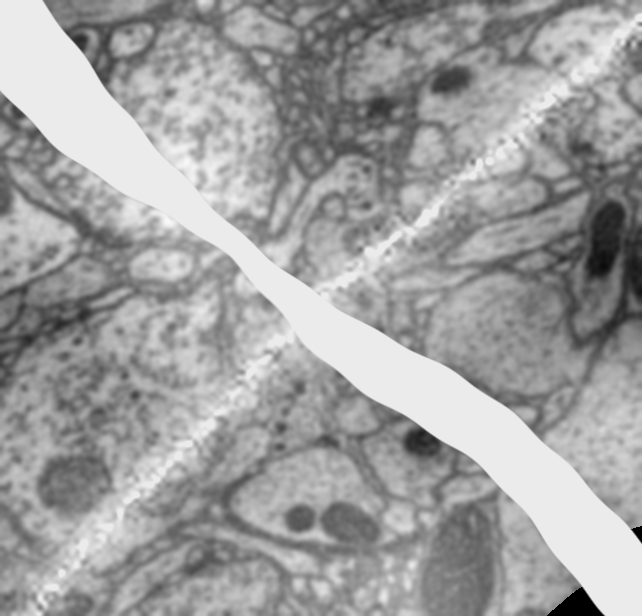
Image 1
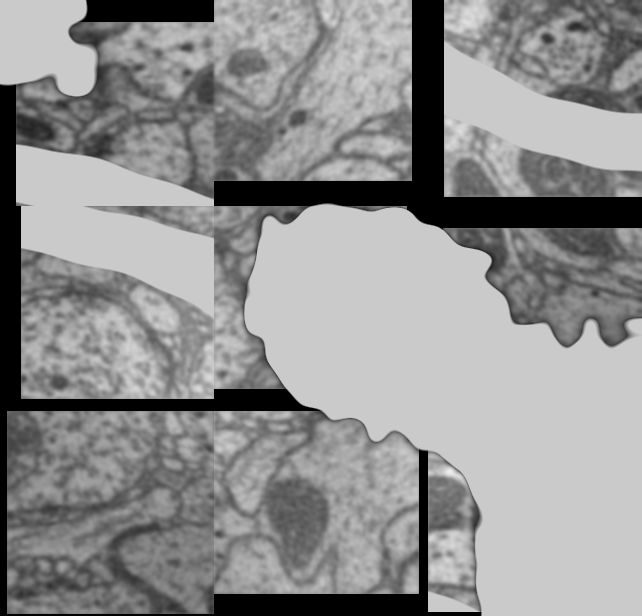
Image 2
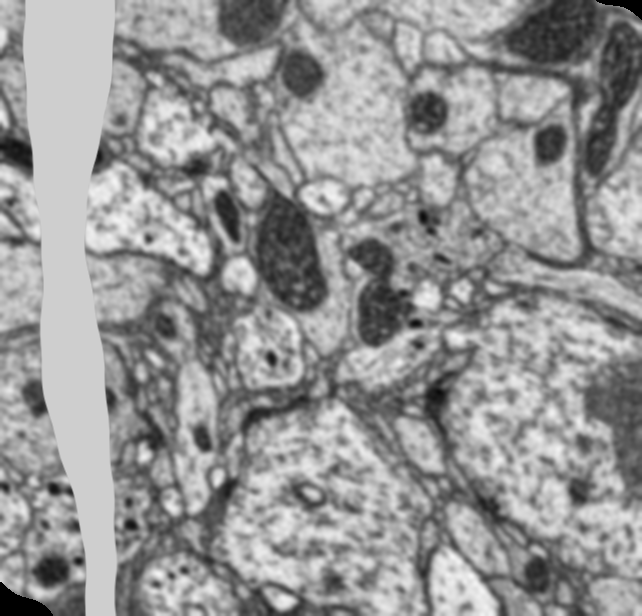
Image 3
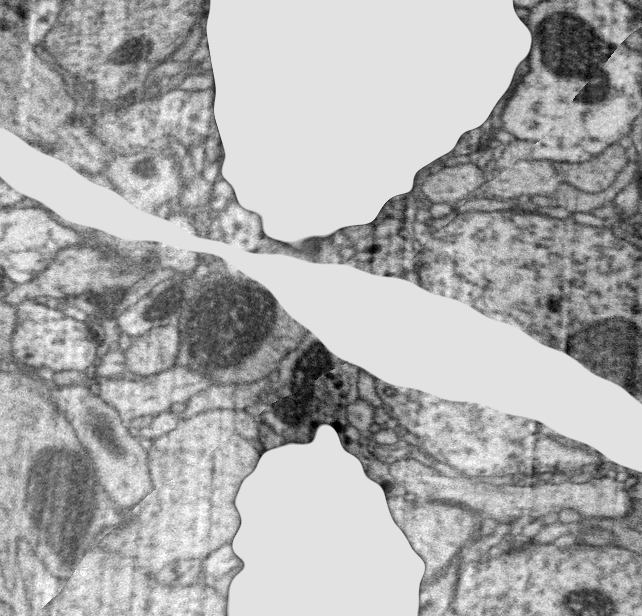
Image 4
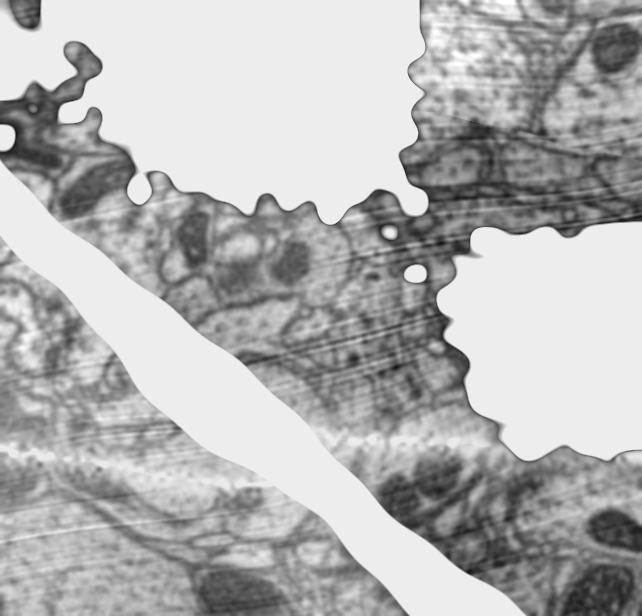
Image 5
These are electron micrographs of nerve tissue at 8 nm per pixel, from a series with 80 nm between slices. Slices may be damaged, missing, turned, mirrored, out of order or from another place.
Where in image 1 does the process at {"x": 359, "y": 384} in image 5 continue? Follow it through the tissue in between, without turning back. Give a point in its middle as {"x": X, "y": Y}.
{"x": 357, "y": 417}

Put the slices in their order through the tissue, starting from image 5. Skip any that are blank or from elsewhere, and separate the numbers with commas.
5, 1, 4, 2, 3

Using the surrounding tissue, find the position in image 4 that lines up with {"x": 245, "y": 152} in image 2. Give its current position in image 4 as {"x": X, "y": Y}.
{"x": 131, "y": 137}

